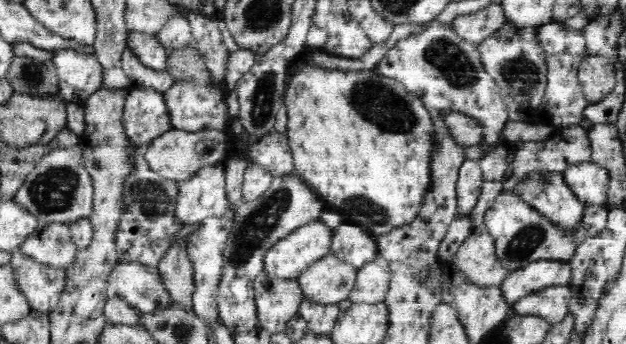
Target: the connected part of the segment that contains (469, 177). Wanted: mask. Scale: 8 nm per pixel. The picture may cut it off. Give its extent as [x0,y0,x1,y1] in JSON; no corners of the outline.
[454,160,483,222]

